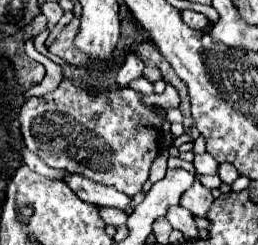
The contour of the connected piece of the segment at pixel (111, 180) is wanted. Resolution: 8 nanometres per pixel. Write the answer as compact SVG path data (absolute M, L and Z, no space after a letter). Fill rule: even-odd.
M63 80L61 86L45 98L29 98L19 112L21 132L27 148L35 152L47 166L67 170L71 174L81 174L105 186L115 186L127 196L139 194L143 184L149 180L151 162L159 154L159 126L163 120L165 110L155 110L153 106L149 110L141 104L141 94L131 88L87 94L85 90L73 86L69 80Z

